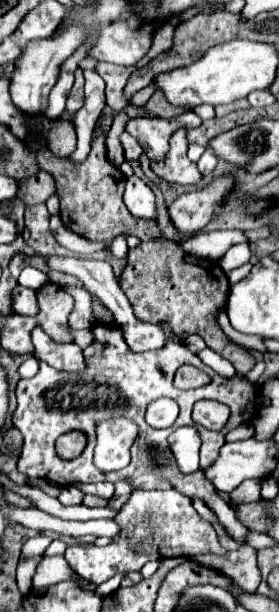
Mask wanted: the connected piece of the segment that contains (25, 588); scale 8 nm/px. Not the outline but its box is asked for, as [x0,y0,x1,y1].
[16,554,43,596]

